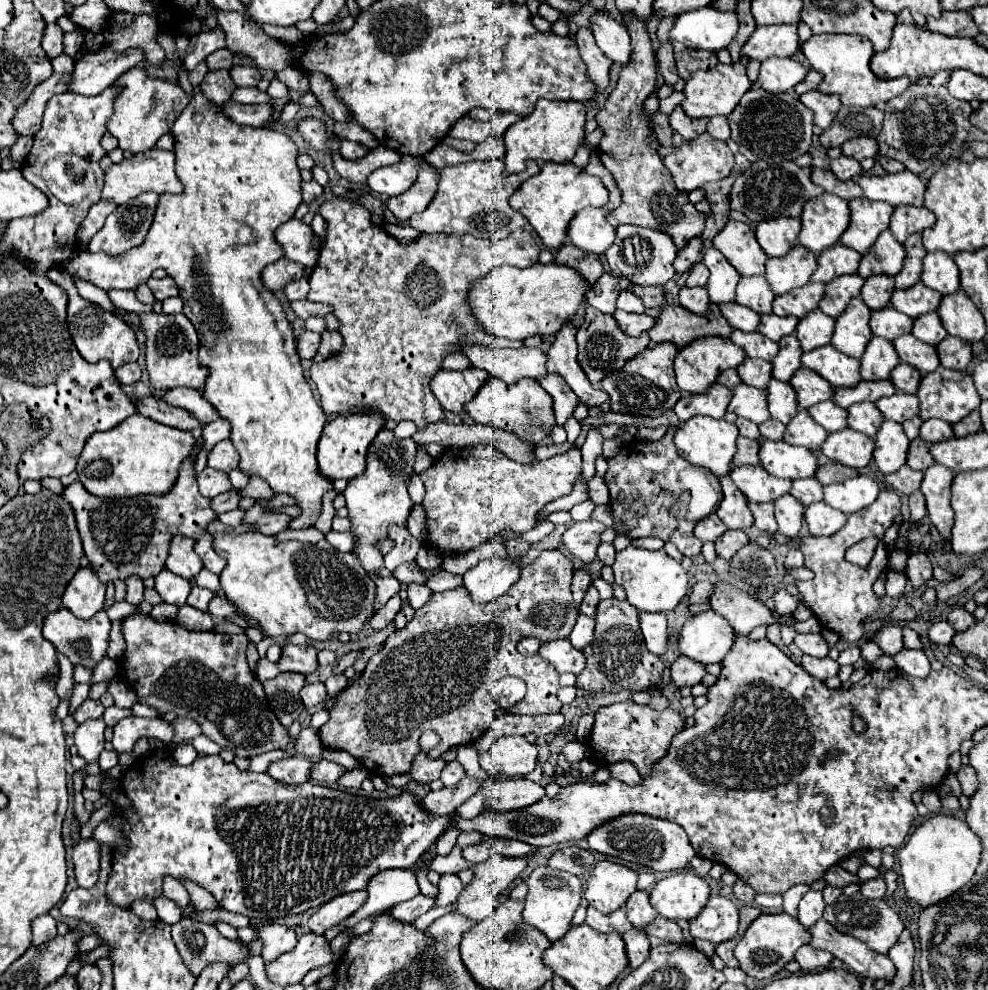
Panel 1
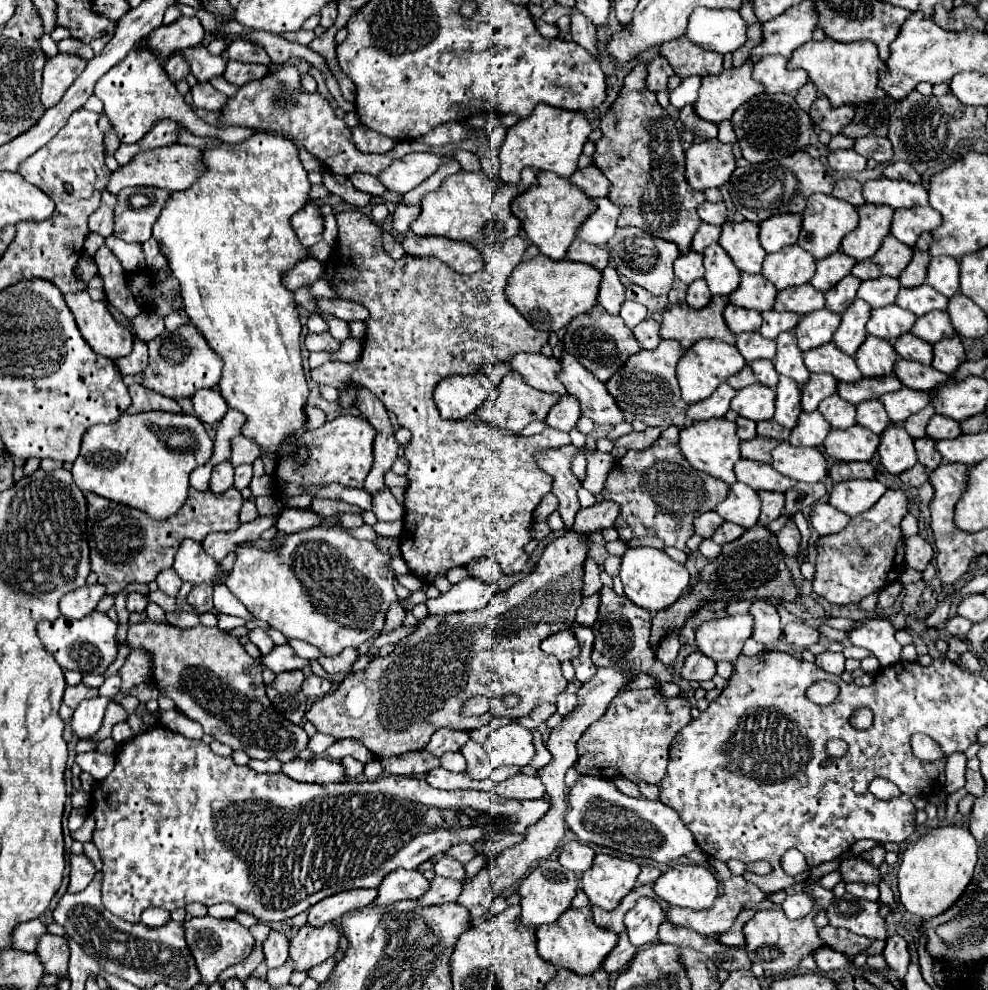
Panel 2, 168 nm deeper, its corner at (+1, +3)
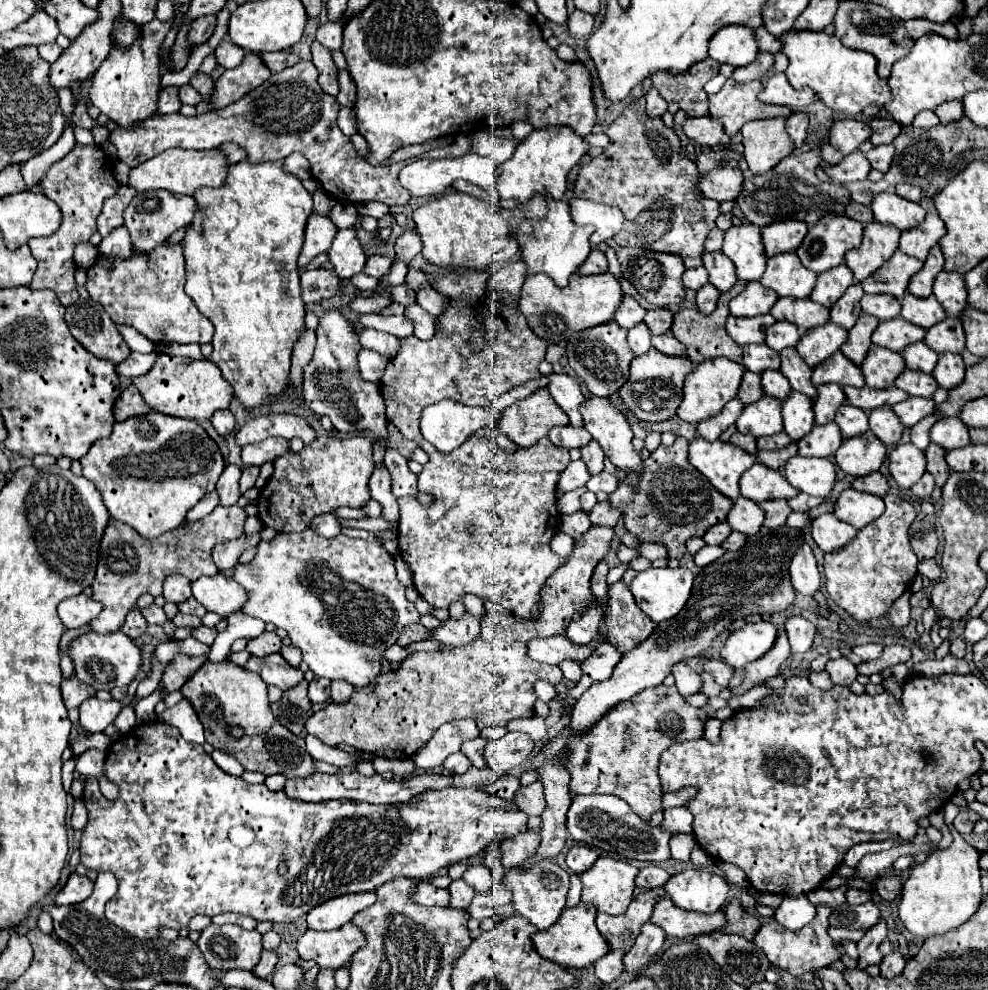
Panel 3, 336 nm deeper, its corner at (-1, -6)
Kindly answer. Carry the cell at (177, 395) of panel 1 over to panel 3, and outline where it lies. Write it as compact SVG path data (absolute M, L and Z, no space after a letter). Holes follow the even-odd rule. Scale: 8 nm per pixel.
M216 410L216 412L212 414L210 422L212 422L214 430L216 430L218 434L222 434L222 436L234 432L234 416L232 416L230 410Z

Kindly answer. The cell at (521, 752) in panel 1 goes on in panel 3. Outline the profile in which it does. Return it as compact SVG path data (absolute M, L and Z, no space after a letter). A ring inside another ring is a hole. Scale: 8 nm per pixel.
M508 732L506 736L488 742L486 762L496 774L508 774L522 768L534 750L534 740L524 732Z

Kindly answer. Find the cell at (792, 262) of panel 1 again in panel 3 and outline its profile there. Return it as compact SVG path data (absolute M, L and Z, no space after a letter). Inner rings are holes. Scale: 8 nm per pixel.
M794 252L778 254L768 258L766 272L760 278L760 284L772 288L778 296L808 298L816 282L816 274L808 270Z

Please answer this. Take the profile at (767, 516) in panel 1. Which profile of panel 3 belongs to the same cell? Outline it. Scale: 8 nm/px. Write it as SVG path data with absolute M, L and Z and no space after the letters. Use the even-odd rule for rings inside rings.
M766 500L766 502L760 502L760 508L766 512L766 518L764 518L766 528L782 526L786 522L788 514L792 512L786 500Z

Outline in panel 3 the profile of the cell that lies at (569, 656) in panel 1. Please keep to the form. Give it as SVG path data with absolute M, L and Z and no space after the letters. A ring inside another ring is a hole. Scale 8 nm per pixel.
M552 636L552 638L536 638L528 644L528 654L536 662L546 662L546 664L560 664L564 660L586 660L594 646L592 644L574 644L566 636Z

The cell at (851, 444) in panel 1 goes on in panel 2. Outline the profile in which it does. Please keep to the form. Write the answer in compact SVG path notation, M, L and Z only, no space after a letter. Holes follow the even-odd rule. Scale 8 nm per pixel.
M854 425L850 429L832 429L824 441L824 447L826 447L826 453L836 459L836 461L870 461L872 455L876 453L880 445L880 437L870 433L870 429L862 427L862 425Z

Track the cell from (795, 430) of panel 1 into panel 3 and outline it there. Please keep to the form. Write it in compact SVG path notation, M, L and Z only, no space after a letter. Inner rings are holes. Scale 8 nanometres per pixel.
M834 422L814 426L804 438L798 440L800 456L832 456L842 442L842 434Z

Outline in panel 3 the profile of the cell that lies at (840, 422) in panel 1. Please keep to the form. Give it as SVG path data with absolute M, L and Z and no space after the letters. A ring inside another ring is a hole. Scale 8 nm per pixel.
M842 404L838 408L834 422L838 424L844 438L860 436L868 430L868 414L862 408L854 408L850 404Z

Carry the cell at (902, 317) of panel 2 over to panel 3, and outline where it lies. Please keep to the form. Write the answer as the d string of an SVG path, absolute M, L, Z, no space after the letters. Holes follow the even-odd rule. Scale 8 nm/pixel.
M894 318L894 320L884 320L878 324L878 328L872 334L872 342L876 346L902 352L908 344L920 342L924 334L926 334L924 328L914 326L912 322L906 322L904 318Z

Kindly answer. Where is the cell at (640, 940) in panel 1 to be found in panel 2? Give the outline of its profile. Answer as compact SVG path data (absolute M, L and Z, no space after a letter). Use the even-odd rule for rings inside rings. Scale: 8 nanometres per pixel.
M620 933L620 939L616 943L616 949L612 949L602 965L602 969L606 969L606 973L618 973L622 971L636 955L636 947L628 941L626 933Z

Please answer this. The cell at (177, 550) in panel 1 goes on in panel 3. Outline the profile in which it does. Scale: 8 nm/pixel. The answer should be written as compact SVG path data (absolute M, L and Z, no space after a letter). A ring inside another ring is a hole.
M220 572L216 576L200 576L190 584L190 588L192 596L206 606L208 612L216 612L222 618L238 612L246 600L246 590Z

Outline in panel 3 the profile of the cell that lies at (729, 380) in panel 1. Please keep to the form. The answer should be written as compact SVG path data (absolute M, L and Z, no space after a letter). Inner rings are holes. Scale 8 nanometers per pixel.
M746 372L744 378L742 378L742 384L740 384L740 390L738 390L738 398L744 404L750 404L750 402L756 402L760 396L762 396L760 376L752 374L752 372Z

